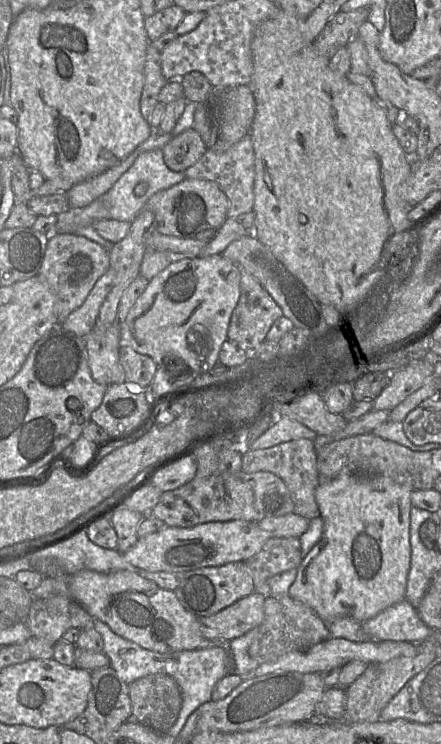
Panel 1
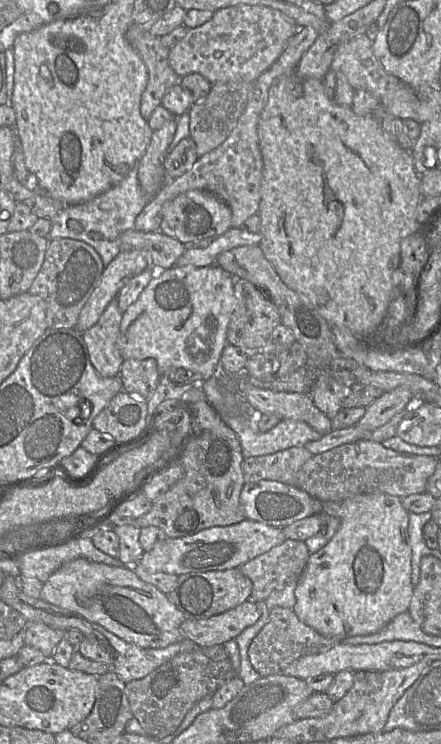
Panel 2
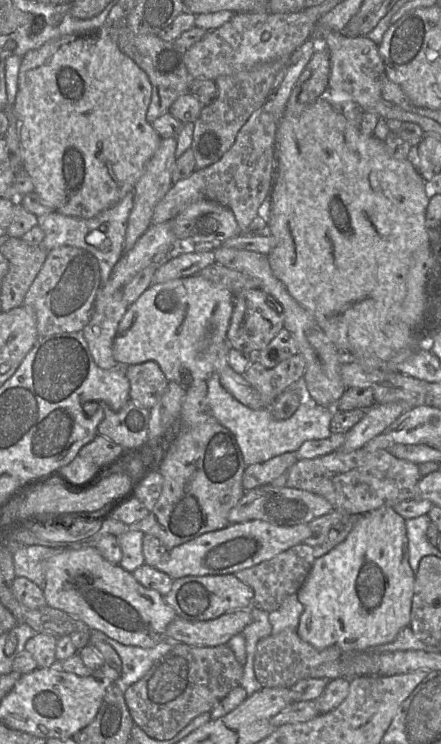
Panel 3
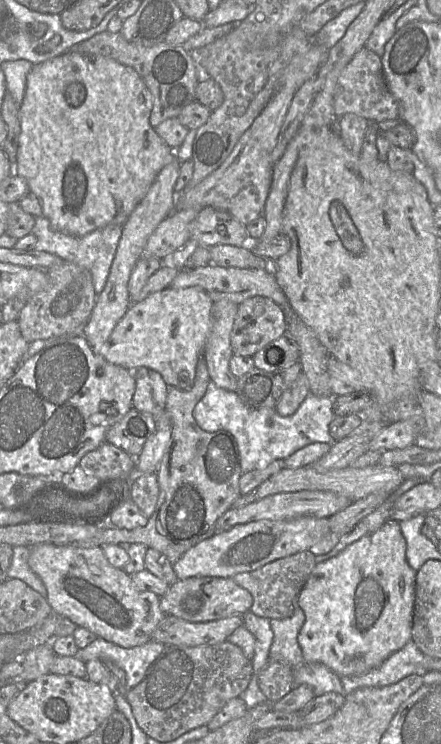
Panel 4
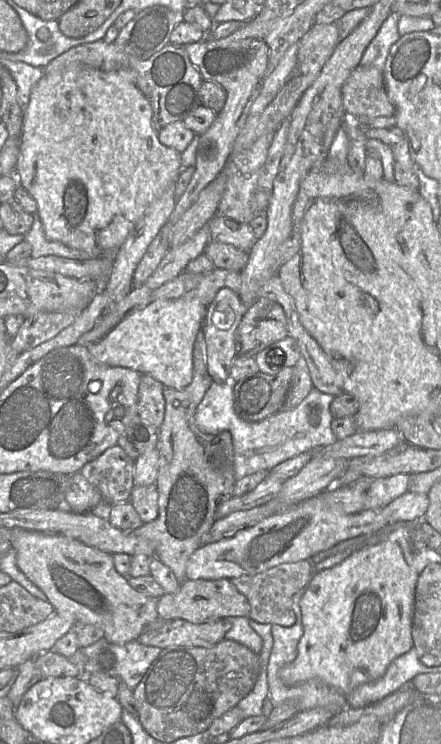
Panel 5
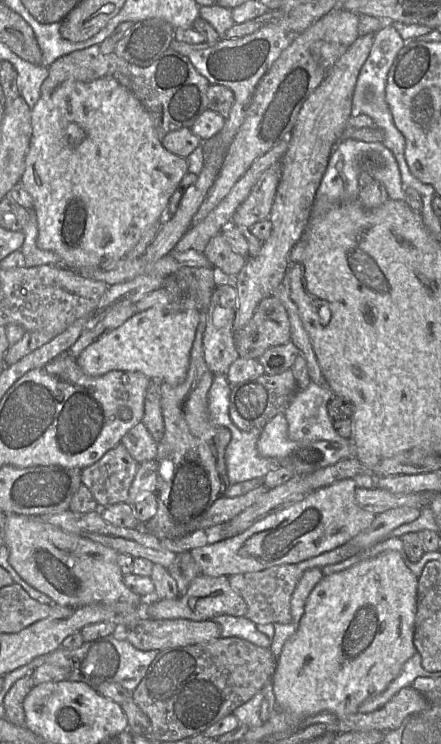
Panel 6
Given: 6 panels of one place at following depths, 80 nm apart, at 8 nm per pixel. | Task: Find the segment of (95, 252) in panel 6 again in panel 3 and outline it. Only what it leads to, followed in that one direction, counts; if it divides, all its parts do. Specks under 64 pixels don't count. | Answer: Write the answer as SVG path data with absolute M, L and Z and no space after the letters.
M122 18L112 26L104 25L93 34L85 36L65 36L53 39L38 49L27 52L22 57L18 77L18 91L13 111L18 121L18 131L21 141L23 170L31 177L36 192L53 211L76 218L89 219L110 208L120 201L134 187L142 176L146 164L156 152L161 137L146 119L146 113L151 101L152 85L148 75L118 47L111 37L112 29L127 27L126 18Z

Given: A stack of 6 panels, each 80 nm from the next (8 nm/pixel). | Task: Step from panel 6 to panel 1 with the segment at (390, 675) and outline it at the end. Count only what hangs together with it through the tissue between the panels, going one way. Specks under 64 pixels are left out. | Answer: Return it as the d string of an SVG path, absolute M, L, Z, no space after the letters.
M340 473L334 479L322 481L316 488L315 499L323 520L323 534L319 542L303 557L297 568L294 582L289 589L289 595L297 601L310 607L324 622L344 617L349 617L363 623L374 618L386 608L406 599L407 578L410 568L410 510L412 489L408 486L398 484L388 477L382 475L361 475L355 473Z

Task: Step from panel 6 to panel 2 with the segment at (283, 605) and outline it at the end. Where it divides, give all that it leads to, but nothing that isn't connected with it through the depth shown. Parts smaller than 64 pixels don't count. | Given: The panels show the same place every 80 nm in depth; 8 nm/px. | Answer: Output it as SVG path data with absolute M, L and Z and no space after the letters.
M286 539L280 545L273 547L256 558L248 561L239 569L253 583L250 600L264 604L265 600L276 590L282 590L290 581L296 581L296 586L307 564L310 552L304 541Z

